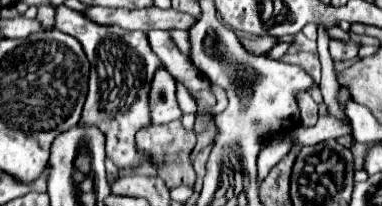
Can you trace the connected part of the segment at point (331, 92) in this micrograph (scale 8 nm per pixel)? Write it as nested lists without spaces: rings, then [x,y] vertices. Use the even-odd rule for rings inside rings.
[[[319,26],[319,38],[317,38],[317,50],[319,50],[319,58],[321,58],[321,66],[323,66],[323,76],[321,76],[321,82],[319,82],[319,88],[321,88],[321,94],[323,94],[323,100],[325,104],[329,106],[329,112],[337,118],[341,118],[341,110],[337,106],[337,90],[339,90],[339,84],[337,84],[337,78],[335,78],[335,68],[333,68],[333,60],[329,56],[329,50],[327,50],[327,42],[329,42],[329,36],[325,32],[323,26]]]

